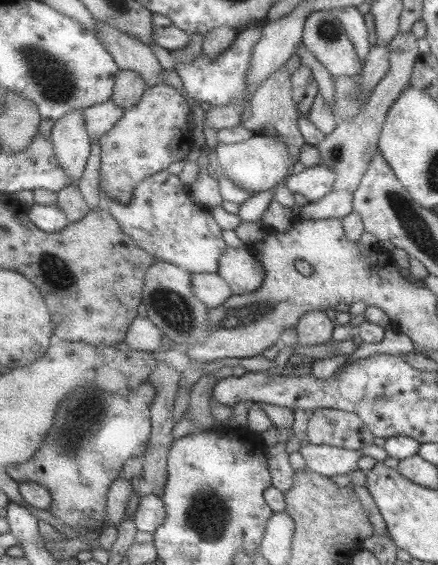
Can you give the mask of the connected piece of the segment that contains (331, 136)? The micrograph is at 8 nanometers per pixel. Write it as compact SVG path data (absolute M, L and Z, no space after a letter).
M412 31L397 33L385 45L389 51L389 68L383 78L374 84L373 90L368 94L366 105L353 118L336 123L335 128L332 128L316 146L319 154L318 165L325 166L329 168L329 172L333 172L331 192L353 192L358 188L363 174L367 171L367 165L371 163L371 157L378 148L377 142L386 112L401 91L408 86L413 63L419 54L414 34Z

